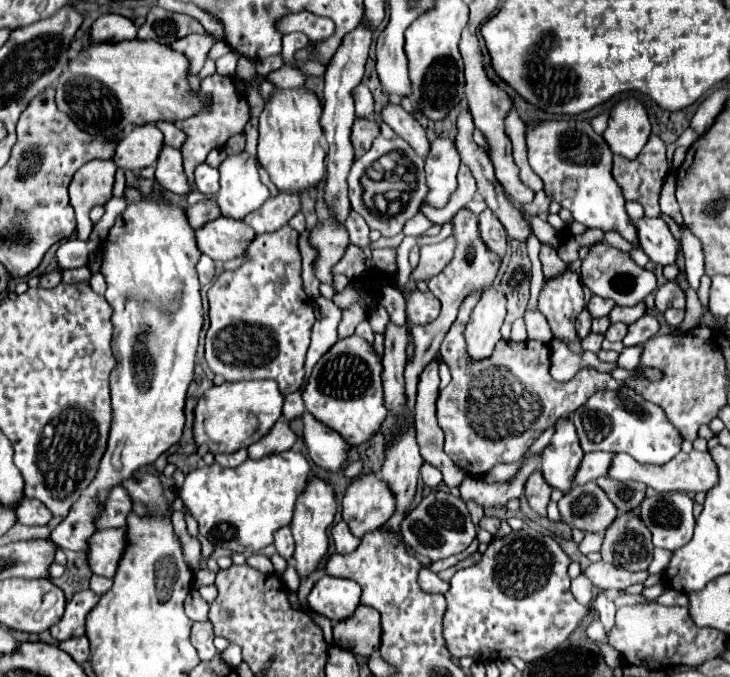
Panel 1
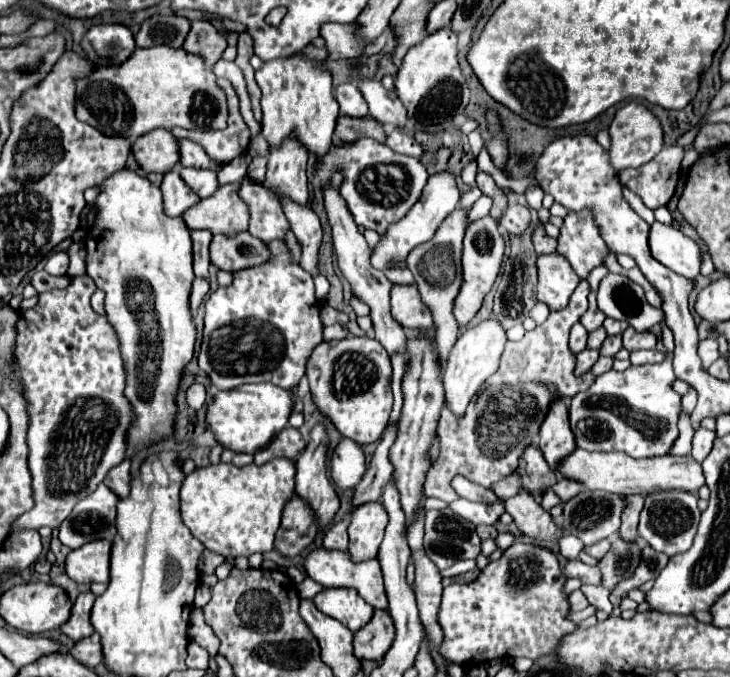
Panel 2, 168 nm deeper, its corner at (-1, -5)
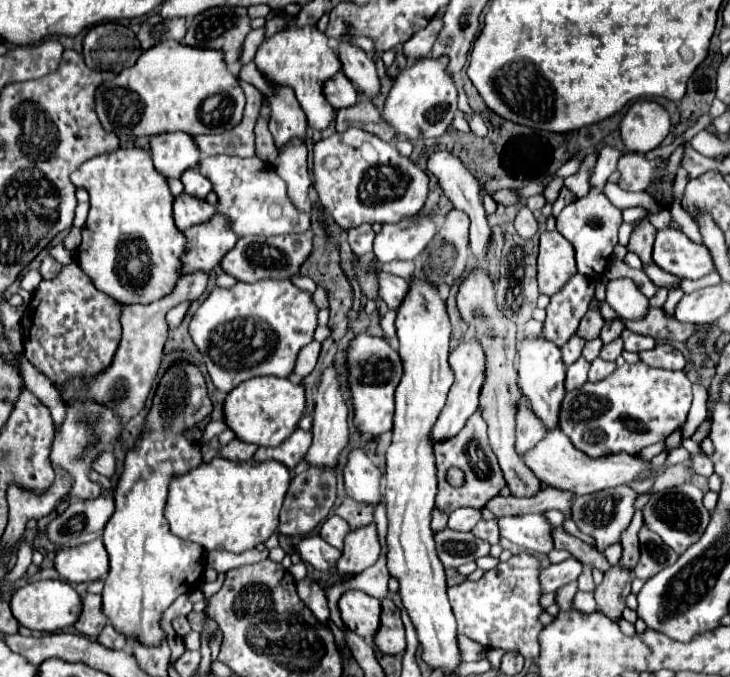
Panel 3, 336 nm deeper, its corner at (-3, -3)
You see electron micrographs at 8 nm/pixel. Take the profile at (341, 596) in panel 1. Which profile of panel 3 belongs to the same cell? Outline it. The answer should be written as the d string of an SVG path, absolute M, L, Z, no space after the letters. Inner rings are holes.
M348 590L338 602L342 622L362 638L374 638L380 626L380 600L362 590Z

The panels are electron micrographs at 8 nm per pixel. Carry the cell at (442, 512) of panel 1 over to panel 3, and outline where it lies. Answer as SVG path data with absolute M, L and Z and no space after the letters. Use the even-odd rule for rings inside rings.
M450 528L436 534L436 546L438 556L446 568L458 568L466 562L488 556L490 552L488 542L476 538L470 532L454 532Z

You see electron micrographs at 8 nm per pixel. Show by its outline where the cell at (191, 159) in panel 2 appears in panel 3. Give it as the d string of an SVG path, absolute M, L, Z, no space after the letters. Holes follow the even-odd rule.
M210 156L200 162L198 170L212 182L212 190L218 196L216 208L222 216L228 218L230 228L236 236L276 236L306 232L310 228L310 214L300 212L292 204L286 192L286 182L274 172L270 164L266 168L266 162L262 162L258 156Z

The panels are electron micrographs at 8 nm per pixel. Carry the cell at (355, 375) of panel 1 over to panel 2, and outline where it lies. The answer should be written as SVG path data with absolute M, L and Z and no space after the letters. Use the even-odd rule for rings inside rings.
M352 336L322 342L308 360L306 376L314 404L344 438L356 440L360 446L380 440L392 412L392 364L378 340Z

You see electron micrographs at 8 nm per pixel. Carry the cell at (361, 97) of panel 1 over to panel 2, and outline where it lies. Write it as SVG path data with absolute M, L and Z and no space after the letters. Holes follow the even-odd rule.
M340 84L336 88L336 100L344 116L354 116L354 118L368 116L368 104L356 84Z

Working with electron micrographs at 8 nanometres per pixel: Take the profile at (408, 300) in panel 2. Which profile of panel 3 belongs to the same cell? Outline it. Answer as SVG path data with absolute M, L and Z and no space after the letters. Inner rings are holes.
M386 272L378 274L378 298L382 298L382 302L392 310L396 310L404 300L404 296L408 294L408 286L410 282L404 278Z

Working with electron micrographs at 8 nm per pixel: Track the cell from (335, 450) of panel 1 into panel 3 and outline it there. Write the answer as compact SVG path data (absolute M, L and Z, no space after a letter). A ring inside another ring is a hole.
M352 450L344 468L346 494L362 504L378 506L382 500L380 490L382 470L364 454L364 450Z

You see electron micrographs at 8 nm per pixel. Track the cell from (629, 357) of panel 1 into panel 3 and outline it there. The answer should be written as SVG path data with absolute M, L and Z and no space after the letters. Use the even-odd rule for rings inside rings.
M660 342L652 350L640 352L640 360L652 368L666 368L666 370L684 370L686 366L684 354L674 346L670 346L668 342Z

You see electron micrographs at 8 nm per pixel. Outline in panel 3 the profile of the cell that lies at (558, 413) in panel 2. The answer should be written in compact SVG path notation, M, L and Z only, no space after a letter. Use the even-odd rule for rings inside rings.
M524 338L518 344L518 372L520 380L518 386L520 390L528 396L532 410L536 416L546 424L546 428L558 426L558 412L560 412L560 402L566 394L564 390L564 378L566 378L566 366L562 362L562 352L554 342L546 342L544 338Z

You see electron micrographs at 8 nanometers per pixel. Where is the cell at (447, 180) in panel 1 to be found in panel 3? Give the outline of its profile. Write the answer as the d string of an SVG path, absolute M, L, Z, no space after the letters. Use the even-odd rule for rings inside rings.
M416 214L396 224L384 224L374 240L376 258L386 264L392 260L414 260L432 240L436 226L430 218Z

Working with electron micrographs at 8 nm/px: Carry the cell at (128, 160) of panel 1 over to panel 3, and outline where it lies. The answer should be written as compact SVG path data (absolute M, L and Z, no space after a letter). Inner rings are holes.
M184 132L152 136L150 152L156 170L166 178L180 178L184 170L196 168L200 162L200 152L194 138Z

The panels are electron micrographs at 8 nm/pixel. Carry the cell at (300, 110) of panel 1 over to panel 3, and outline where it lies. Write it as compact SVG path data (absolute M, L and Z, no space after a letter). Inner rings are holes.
M304 26L300 30L286 28L272 36L268 36L254 56L254 62L260 72L266 74L266 78L276 86L290 86L296 92L296 98L308 118L308 124L316 130L324 130L332 118L334 108L326 102L322 94L322 82L328 80L332 74L336 74L342 64L334 50L328 46L328 36L320 32L316 26Z

